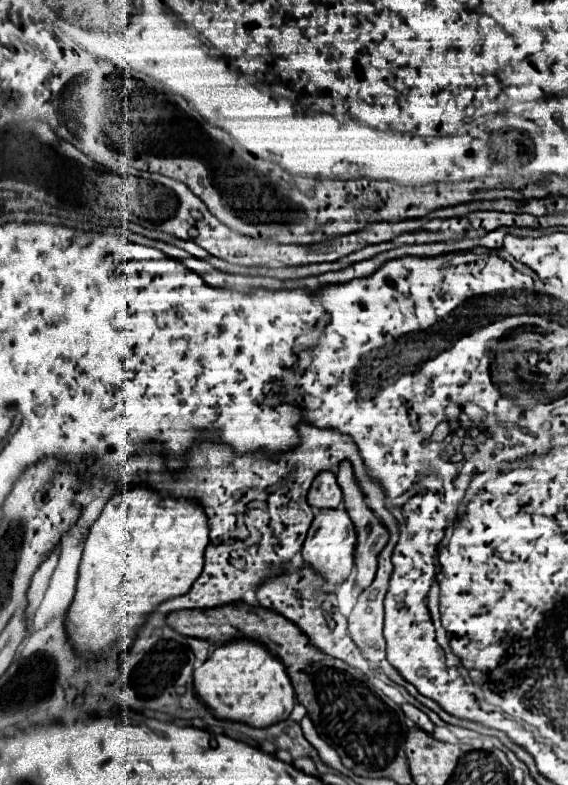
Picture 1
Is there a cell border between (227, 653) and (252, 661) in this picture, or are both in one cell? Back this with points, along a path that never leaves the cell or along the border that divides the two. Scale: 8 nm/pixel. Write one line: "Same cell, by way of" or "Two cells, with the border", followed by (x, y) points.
Same cell, by way of (241, 650), (250, 647)

